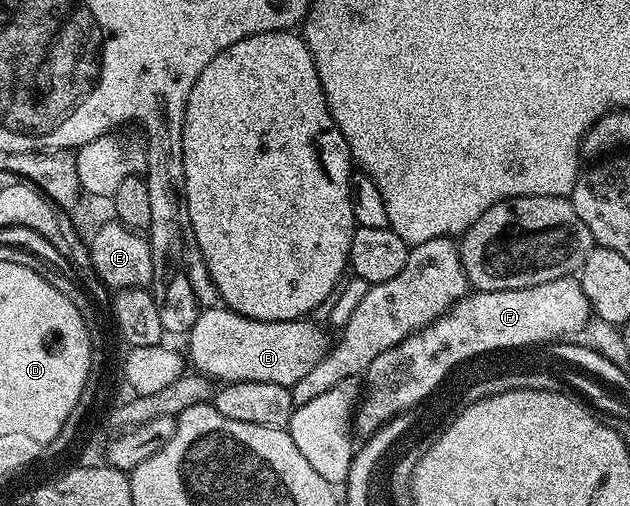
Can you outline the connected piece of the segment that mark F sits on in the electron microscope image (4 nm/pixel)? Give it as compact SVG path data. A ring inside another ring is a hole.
M573 275L561 276L552 282L540 282L536 286L516 290L471 291L461 296L445 314L437 316L428 326L404 338L404 342L384 350L384 354L372 358L364 373L364 395L354 413L353 431L359 437L370 437L394 416L417 409L416 406L421 400L430 400L438 392L443 381L455 367L465 364L468 360L482 358L486 353L527 349L531 346L545 345L547 342L561 341L563 338L570 338L591 319L588 294L584 294L581 279Z

